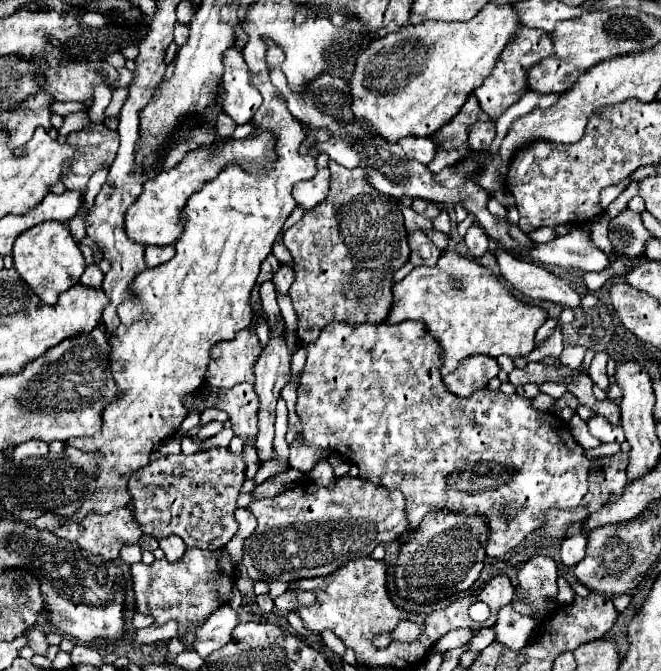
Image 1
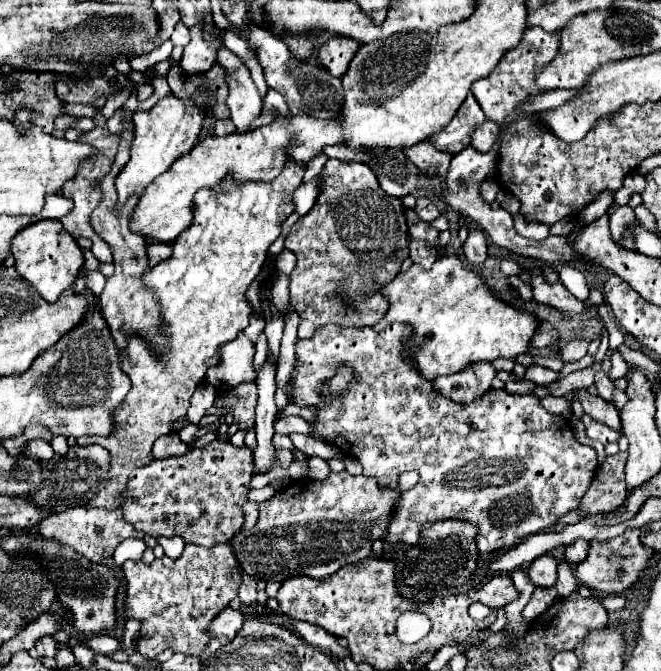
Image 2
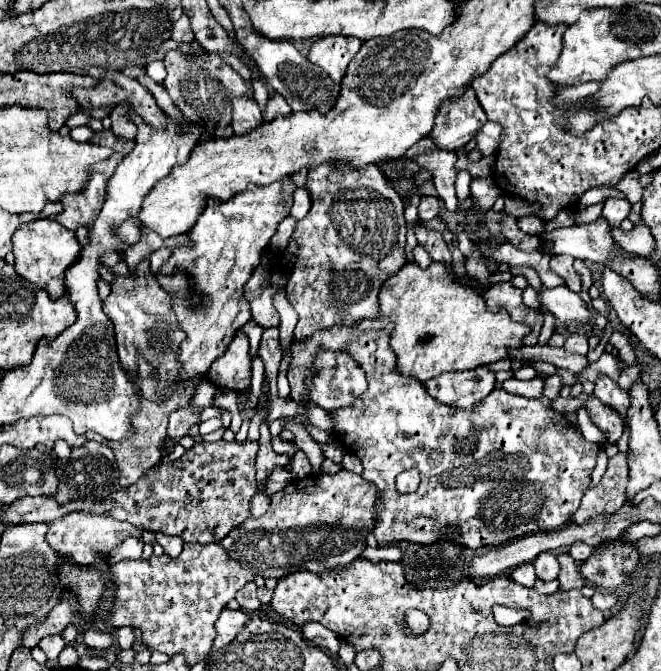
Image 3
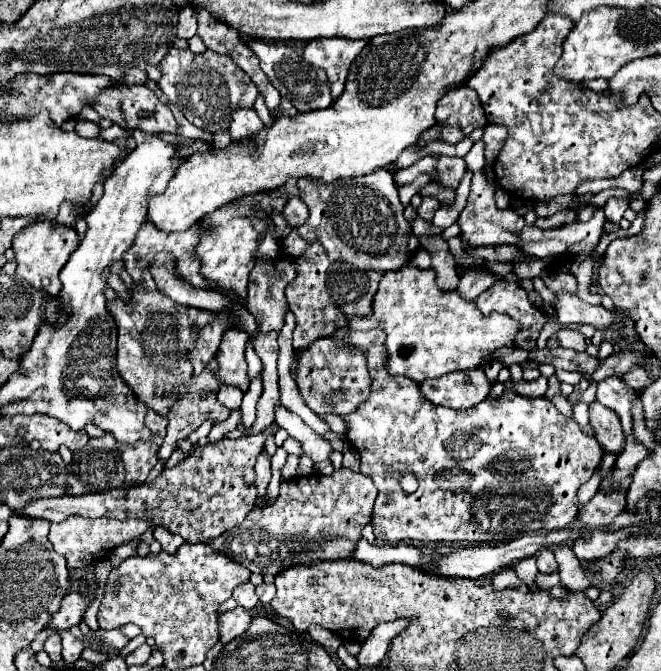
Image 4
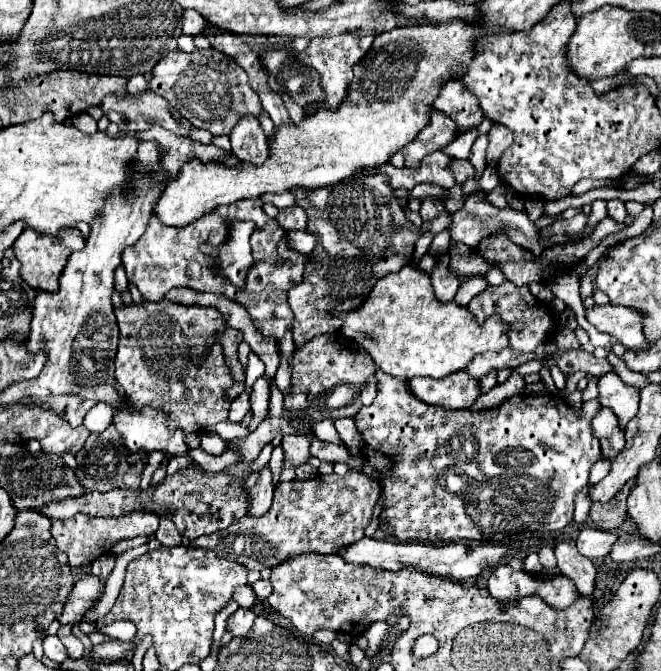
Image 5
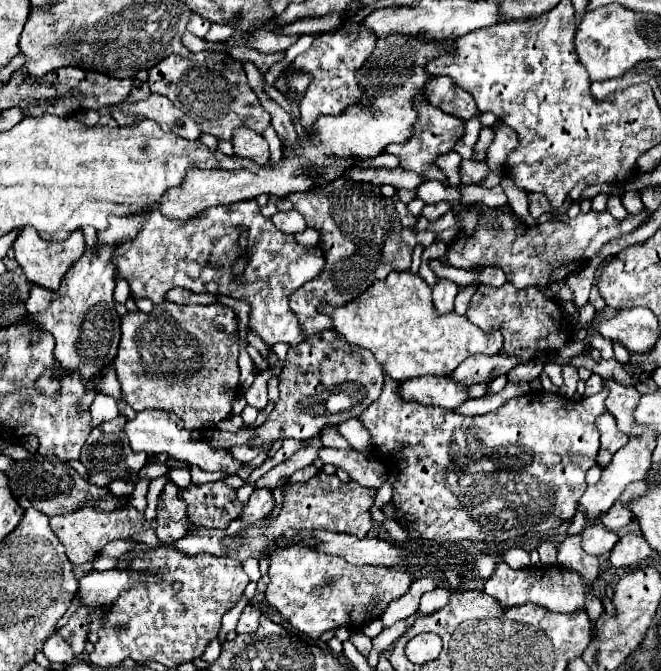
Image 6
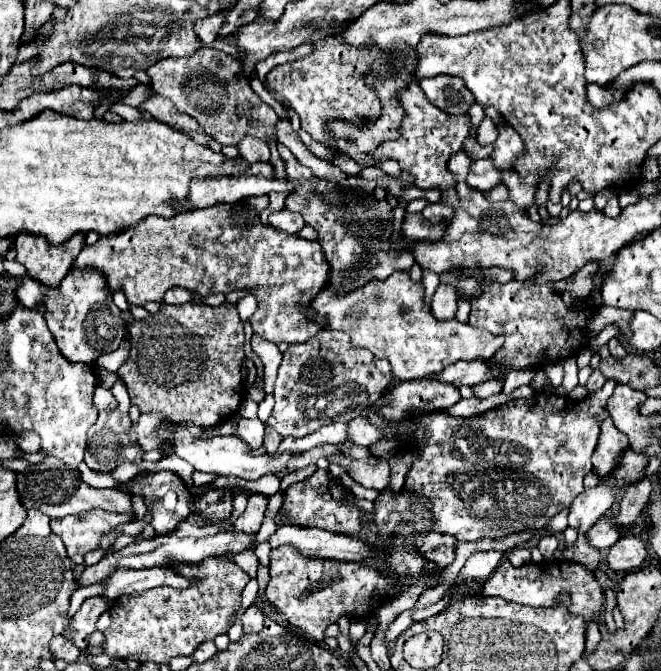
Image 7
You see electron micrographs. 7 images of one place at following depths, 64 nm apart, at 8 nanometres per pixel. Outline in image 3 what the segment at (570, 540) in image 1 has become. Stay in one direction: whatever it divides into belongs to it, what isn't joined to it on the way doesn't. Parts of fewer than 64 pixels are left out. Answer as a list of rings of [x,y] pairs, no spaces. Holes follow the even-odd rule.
[[[576,542],[576,544],[570,546],[570,550],[568,550],[568,554],[570,554],[576,562],[584,562],[592,552],[594,552],[594,548],[588,546],[588,544],[584,544],[584,542]]]

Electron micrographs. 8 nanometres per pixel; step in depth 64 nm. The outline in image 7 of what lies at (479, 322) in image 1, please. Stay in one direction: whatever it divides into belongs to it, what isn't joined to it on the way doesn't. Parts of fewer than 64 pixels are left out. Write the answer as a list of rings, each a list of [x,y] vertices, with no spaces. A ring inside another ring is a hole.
[[[394,272],[386,280],[370,280],[364,288],[350,294],[324,288],[312,300],[312,308],[316,314],[328,316],[332,330],[346,332],[354,346],[368,348],[376,358],[386,358],[396,380],[428,378],[458,360],[490,360],[504,344],[504,336],[492,336],[484,328],[462,324],[456,318],[434,318],[424,304],[424,286],[414,282],[408,272]]]

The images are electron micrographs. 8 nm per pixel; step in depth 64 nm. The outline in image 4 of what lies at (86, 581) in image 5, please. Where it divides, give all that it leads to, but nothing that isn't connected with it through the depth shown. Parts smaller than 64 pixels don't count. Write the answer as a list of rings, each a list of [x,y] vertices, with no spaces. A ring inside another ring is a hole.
[[[72,592],[68,594],[62,604],[60,604],[60,610],[56,612],[56,616],[52,616],[48,628],[50,630],[56,630],[56,632],[62,632],[62,630],[68,630],[70,626],[76,626],[80,624],[82,620],[82,614],[86,610],[86,596],[82,592]]]

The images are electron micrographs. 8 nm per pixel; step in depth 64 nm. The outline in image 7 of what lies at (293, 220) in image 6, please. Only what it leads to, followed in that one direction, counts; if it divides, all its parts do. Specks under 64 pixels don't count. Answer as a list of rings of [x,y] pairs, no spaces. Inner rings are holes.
[[[280,210],[280,212],[270,214],[268,222],[270,222],[274,228],[278,228],[278,230],[282,230],[282,232],[288,232],[288,234],[296,234],[296,232],[300,232],[302,226],[306,224],[304,218],[302,218],[300,214],[290,212],[290,210]]]

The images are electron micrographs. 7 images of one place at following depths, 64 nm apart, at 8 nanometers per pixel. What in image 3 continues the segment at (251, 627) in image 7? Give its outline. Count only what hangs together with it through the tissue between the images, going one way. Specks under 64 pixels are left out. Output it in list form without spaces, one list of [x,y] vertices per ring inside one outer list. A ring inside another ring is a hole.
[[[224,608],[224,612],[220,614],[220,618],[216,620],[216,640],[212,644],[212,650],[220,650],[230,640],[234,640],[234,636],[242,630],[242,626],[246,622],[248,622],[248,616],[244,614],[244,610]]]

